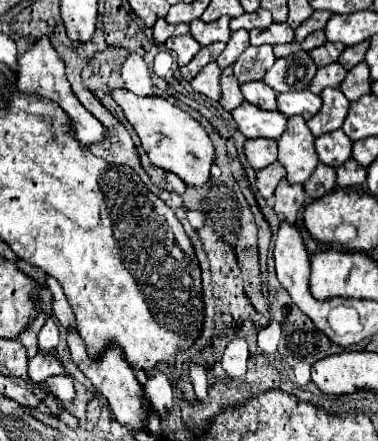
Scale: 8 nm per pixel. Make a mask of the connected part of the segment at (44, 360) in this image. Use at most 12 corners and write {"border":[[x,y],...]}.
{"border":[[39,352],[29,360],[29,378],[43,382],[65,374],[57,354]]}

